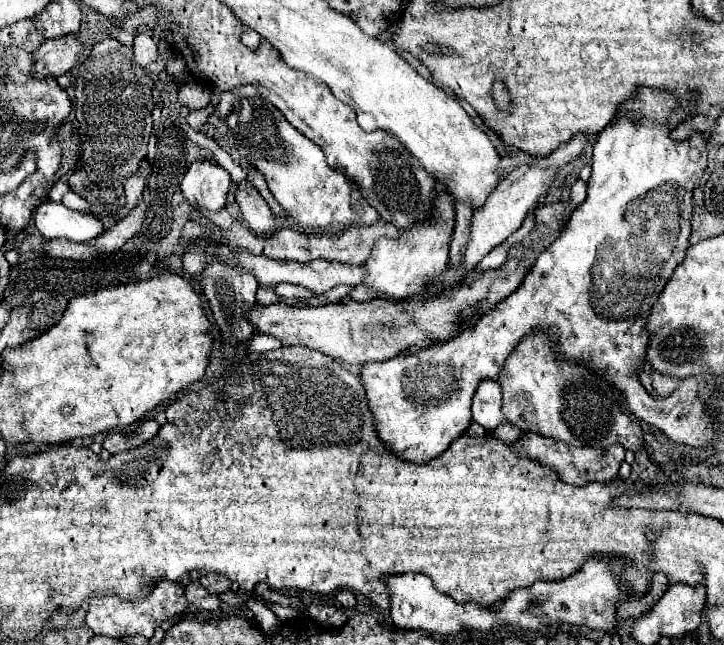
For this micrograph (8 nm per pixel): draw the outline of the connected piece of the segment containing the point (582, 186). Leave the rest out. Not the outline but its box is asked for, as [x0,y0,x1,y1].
[571,180,587,206]

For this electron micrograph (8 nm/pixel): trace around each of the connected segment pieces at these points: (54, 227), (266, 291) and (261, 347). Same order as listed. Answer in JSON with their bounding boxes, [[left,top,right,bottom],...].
[[33,200,105,242],[257,288,279,306],[247,334,283,352]]

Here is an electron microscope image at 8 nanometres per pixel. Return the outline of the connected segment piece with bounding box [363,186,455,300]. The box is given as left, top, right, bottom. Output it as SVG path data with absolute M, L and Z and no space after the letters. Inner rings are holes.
M439 186L437 188L437 212L433 224L423 224L411 230L401 232L397 240L381 238L373 246L373 252L369 260L365 262L365 278L363 284L377 292L377 296L389 296L389 298L411 298L421 296L429 290L429 284L433 278L441 276L449 262L449 240L453 232L453 196Z

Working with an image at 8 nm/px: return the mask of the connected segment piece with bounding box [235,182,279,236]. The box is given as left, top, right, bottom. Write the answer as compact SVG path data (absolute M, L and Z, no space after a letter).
M249 182L239 184L235 198L237 198L237 202L241 206L241 214L253 234L271 236L279 230L275 214L271 212L267 202L261 198L261 194Z

